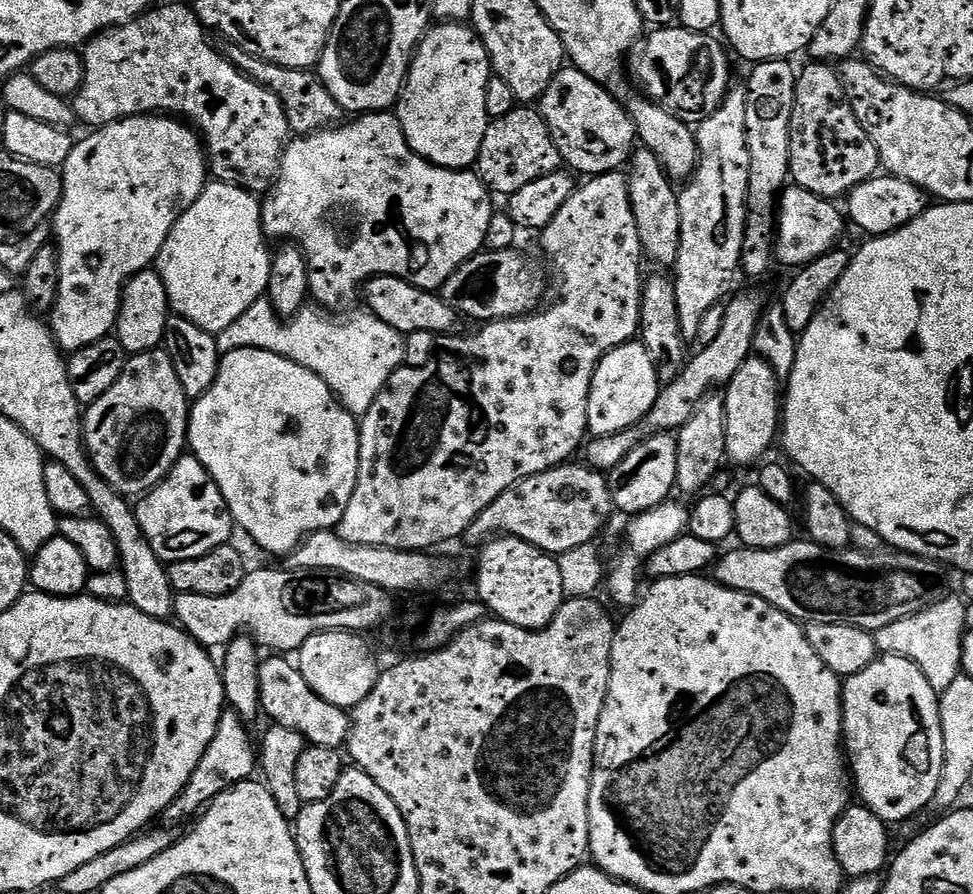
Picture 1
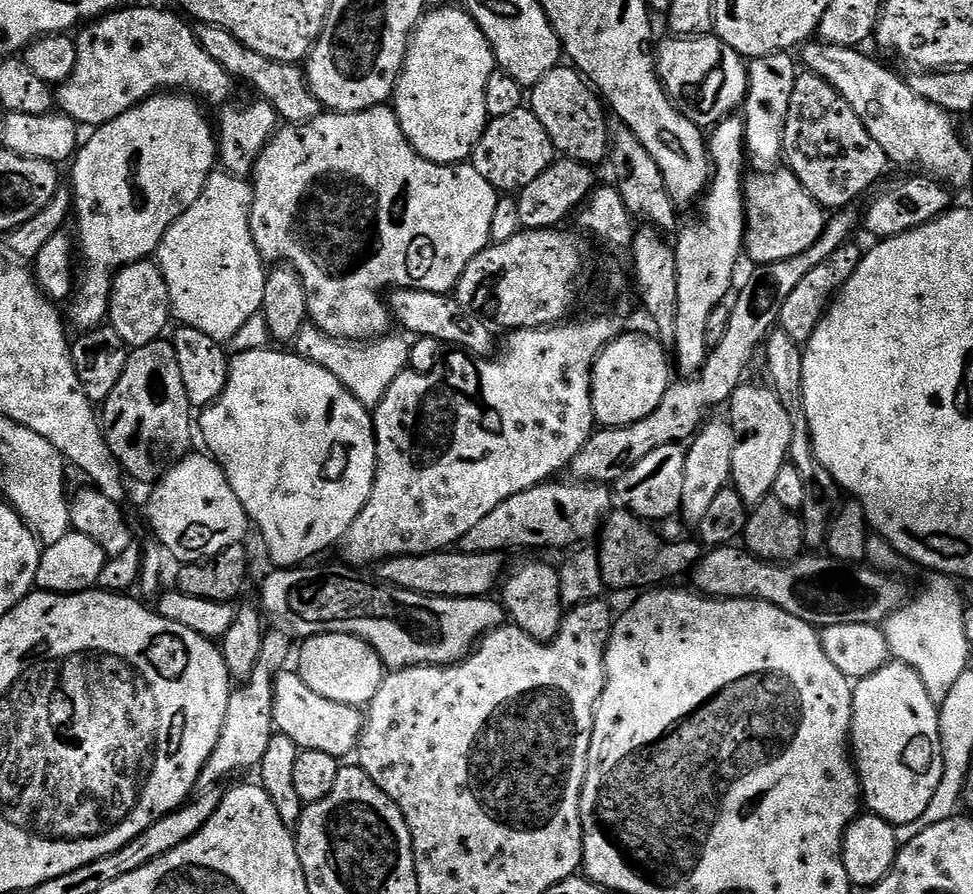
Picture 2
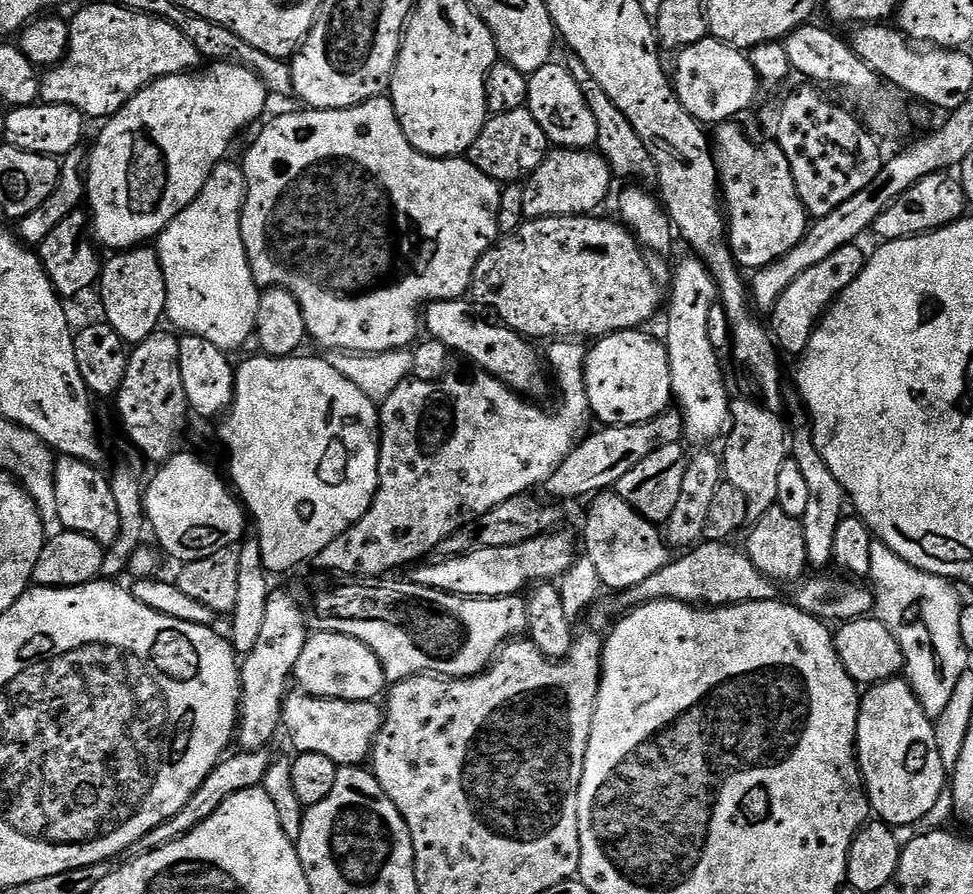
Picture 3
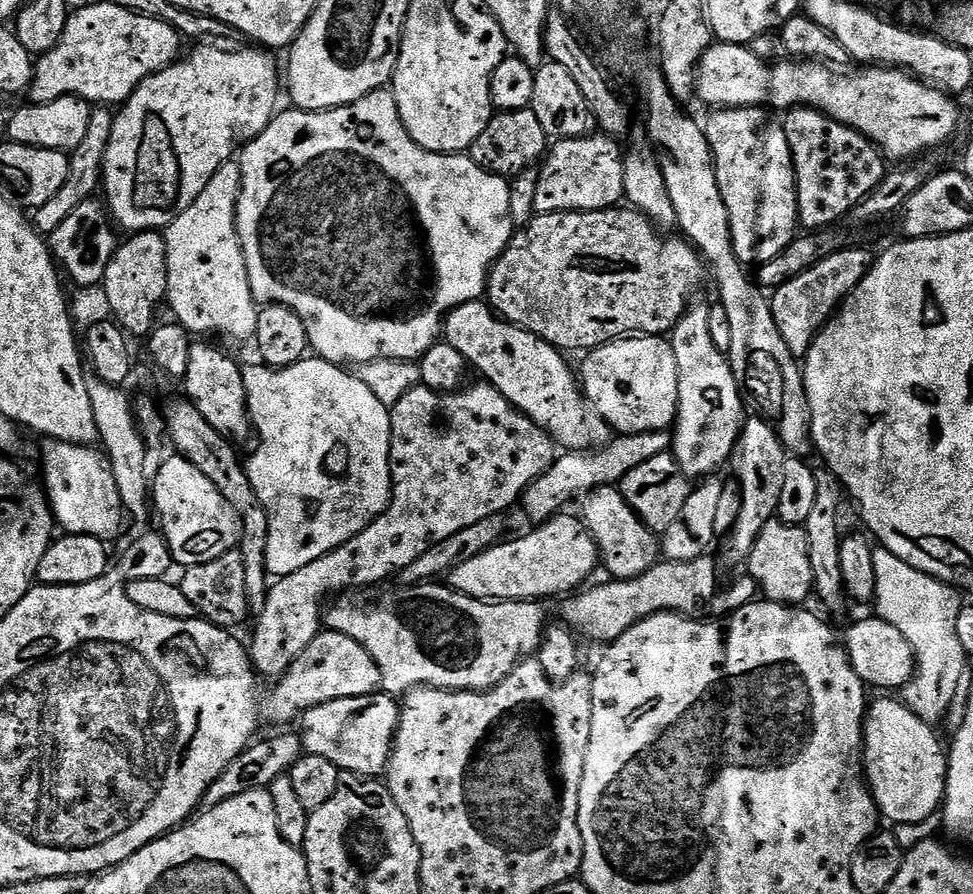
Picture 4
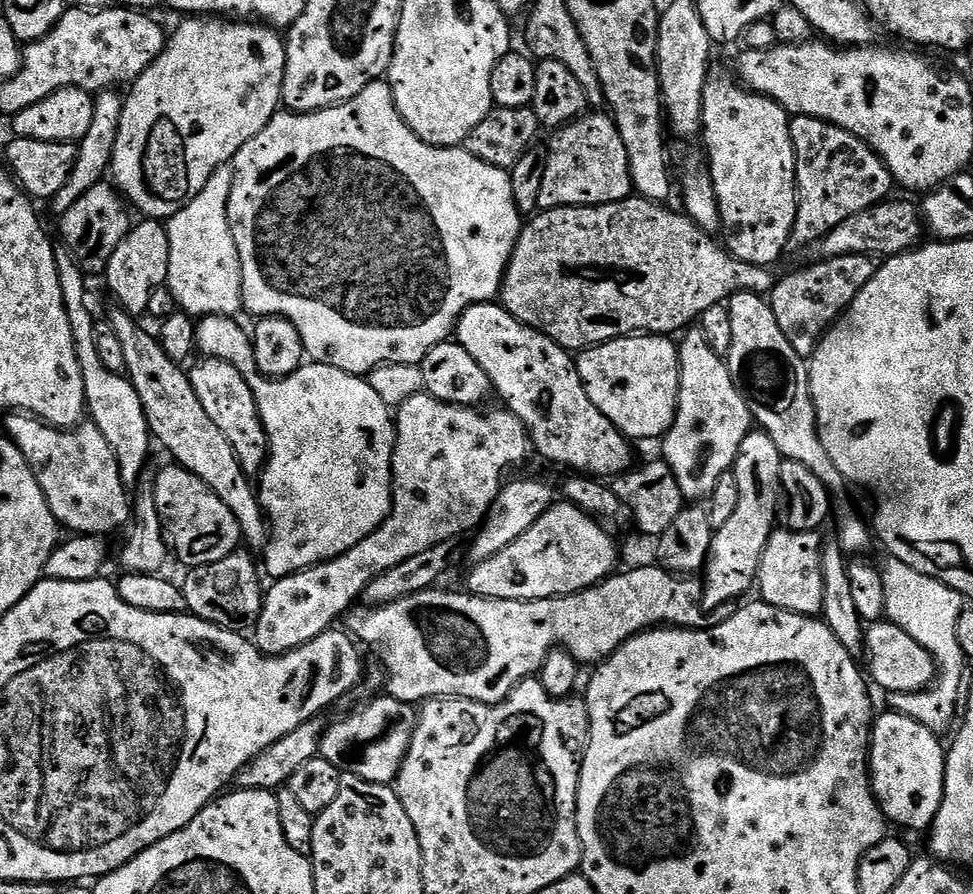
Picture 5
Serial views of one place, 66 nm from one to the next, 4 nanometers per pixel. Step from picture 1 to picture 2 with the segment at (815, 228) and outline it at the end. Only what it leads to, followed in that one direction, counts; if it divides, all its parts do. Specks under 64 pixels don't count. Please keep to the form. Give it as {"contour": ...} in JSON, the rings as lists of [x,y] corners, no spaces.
{"contour":[[[781,166],[774,172],[757,171],[744,181],[744,214],[746,227],[744,229],[744,246],[746,256],[759,266],[770,262],[782,262],[786,258],[794,258],[814,246],[822,234],[826,223],[826,210],[810,194],[806,194],[806,186],[798,182],[798,178],[786,166]]]}

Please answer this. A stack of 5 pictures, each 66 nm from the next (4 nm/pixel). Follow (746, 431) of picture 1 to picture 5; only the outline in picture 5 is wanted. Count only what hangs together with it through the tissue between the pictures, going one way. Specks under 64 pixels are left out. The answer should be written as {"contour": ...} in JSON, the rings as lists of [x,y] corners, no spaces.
{"contour":[[[759,430],[748,432],[738,450],[734,471],[738,478],[738,507],[726,526],[713,531],[708,561],[702,569],[704,607],[707,609],[731,600],[739,601],[751,588],[753,591],[762,550],[766,550],[770,534],[778,528],[782,457],[778,446],[774,446],[774,438]]]}

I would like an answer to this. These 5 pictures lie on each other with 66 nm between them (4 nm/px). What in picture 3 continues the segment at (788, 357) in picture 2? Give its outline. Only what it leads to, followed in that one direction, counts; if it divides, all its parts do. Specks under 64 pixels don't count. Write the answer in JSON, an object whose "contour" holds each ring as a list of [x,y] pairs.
{"contour":[[[800,410],[794,413],[792,420],[790,416],[790,456],[798,462],[798,467],[802,469],[802,474],[806,478],[806,486],[810,489],[810,503],[806,506],[806,514],[802,518],[806,538],[806,558],[813,569],[824,570],[833,563],[834,534],[838,534],[838,526],[846,515],[844,509],[846,493],[842,482],[838,482],[830,466],[826,466],[826,458],[822,458],[822,454],[816,449],[807,411]]]}

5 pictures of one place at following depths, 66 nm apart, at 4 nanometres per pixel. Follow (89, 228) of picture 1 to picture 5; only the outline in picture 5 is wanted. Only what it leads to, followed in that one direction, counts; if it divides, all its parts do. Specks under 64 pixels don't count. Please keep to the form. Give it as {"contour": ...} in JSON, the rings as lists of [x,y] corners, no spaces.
{"contour":[[[184,18],[176,28],[176,33],[167,37],[162,54],[150,66],[146,66],[144,73],[133,80],[124,96],[122,122],[118,126],[118,142],[114,142],[114,158],[110,169],[111,179],[125,201],[141,217],[149,220],[167,222],[182,206],[186,206],[196,197],[198,190],[210,182],[210,174],[218,170],[223,164],[231,164],[233,158],[250,142],[250,138],[263,130],[273,120],[282,104],[284,95],[284,71],[286,70],[286,40],[277,29],[267,27],[259,22],[233,22],[228,18]]]}

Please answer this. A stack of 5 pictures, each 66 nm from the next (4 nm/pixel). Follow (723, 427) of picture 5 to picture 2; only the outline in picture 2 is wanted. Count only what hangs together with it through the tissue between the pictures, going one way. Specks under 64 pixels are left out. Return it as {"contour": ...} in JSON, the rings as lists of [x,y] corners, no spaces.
{"contour":[[[736,114],[727,116],[711,129],[707,141],[714,171],[712,179],[708,181],[708,190],[702,197],[704,209],[700,212],[700,220],[694,221],[689,228],[681,227],[680,237],[674,240],[678,266],[678,318],[674,326],[674,364],[675,367],[677,364],[684,371],[681,373],[688,378],[695,376],[704,366],[704,360],[710,351],[710,314],[714,314],[719,304],[729,299],[733,291],[732,279],[736,276],[736,263],[739,262],[740,256],[742,260],[742,253],[745,251],[746,145],[743,119]]]}

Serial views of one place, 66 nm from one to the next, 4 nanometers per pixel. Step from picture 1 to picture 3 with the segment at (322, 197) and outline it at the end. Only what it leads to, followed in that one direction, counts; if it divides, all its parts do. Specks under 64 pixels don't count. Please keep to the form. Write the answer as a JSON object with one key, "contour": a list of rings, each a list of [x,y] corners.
{"contour":[[[387,95],[375,96],[366,102],[362,102],[358,106],[350,106],[349,108],[321,108],[319,110],[303,110],[304,112],[288,112],[285,116],[280,116],[277,120],[272,120],[260,133],[256,136],[256,141],[248,148],[248,153],[242,159],[242,167],[244,177],[246,178],[246,186],[248,187],[248,197],[244,203],[242,210],[242,242],[246,246],[246,254],[250,262],[250,270],[254,274],[256,283],[261,289],[266,288],[284,288],[290,294],[294,294],[294,298],[298,298],[298,306],[302,306],[302,314],[304,321],[308,327],[309,337],[314,341],[317,340],[322,347],[327,350],[335,350],[338,352],[389,352],[390,350],[398,350],[399,348],[408,348],[417,343],[416,335],[422,332],[422,309],[439,300],[459,300],[472,287],[472,275],[478,266],[478,262],[483,258],[486,252],[492,249],[492,245],[496,243],[501,235],[498,226],[498,206],[500,205],[501,185],[496,181],[486,178],[486,174],[482,174],[482,170],[478,170],[478,166],[474,166],[471,160],[467,158],[445,158],[442,156],[427,156],[422,154],[415,148],[406,138],[406,134],[402,130],[402,126],[398,122],[398,114],[394,110],[391,99]]]}

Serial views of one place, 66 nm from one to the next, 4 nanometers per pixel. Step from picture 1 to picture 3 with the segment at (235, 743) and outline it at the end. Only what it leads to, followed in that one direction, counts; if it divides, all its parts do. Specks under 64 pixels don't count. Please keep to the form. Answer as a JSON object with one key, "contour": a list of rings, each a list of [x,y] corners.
{"contour":[[[273,591],[268,598],[266,618],[258,646],[243,657],[240,664],[240,714],[238,717],[238,744],[246,752],[267,749],[268,743],[282,728],[284,701],[289,695],[288,680],[293,679],[298,658],[306,646],[310,629],[306,623],[306,612],[288,592]]]}

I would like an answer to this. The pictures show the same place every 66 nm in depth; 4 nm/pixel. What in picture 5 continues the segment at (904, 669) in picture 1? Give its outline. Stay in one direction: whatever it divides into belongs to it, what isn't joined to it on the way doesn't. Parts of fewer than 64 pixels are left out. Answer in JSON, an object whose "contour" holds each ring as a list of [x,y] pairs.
{"contour":[[[885,711],[885,716],[877,715],[872,725],[870,745],[870,775],[872,790],[880,805],[881,812],[889,821],[901,824],[901,829],[923,833],[931,829],[940,803],[944,800],[944,766],[946,763],[945,745],[940,745],[937,733],[926,730],[918,722],[906,718],[901,712]]]}

